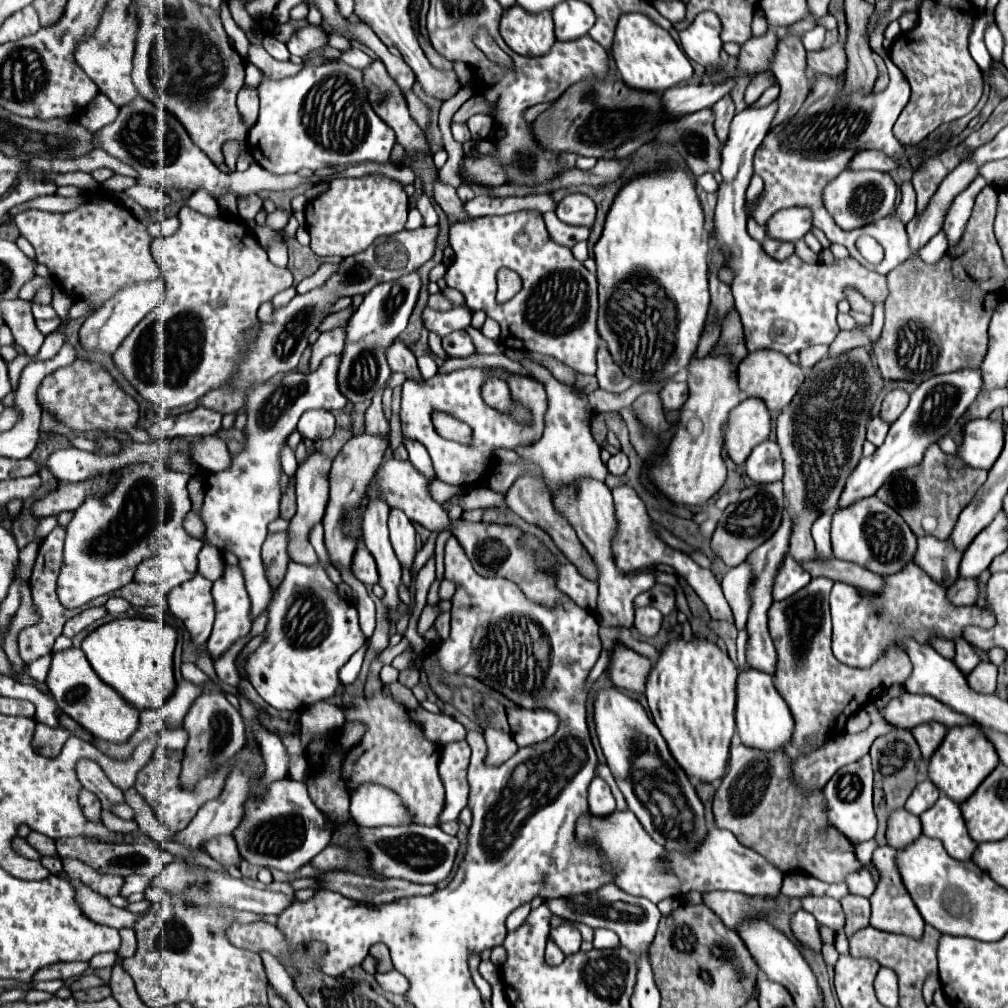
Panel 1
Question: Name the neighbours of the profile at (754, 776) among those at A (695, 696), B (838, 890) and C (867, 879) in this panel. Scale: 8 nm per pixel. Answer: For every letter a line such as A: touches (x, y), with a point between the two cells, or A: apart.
A: touches (727, 763)
B: touches (835, 882)
C: touches (851, 872)

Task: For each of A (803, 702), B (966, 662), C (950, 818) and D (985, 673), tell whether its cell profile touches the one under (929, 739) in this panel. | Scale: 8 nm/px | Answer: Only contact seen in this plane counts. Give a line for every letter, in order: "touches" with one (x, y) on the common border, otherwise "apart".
A: apart
B: apart
C: apart
D: apart

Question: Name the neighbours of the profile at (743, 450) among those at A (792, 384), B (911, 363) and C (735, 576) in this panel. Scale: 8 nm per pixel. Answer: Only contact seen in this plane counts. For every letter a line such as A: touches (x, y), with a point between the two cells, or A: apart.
A: touches (762, 402)
B: apart
C: apart

